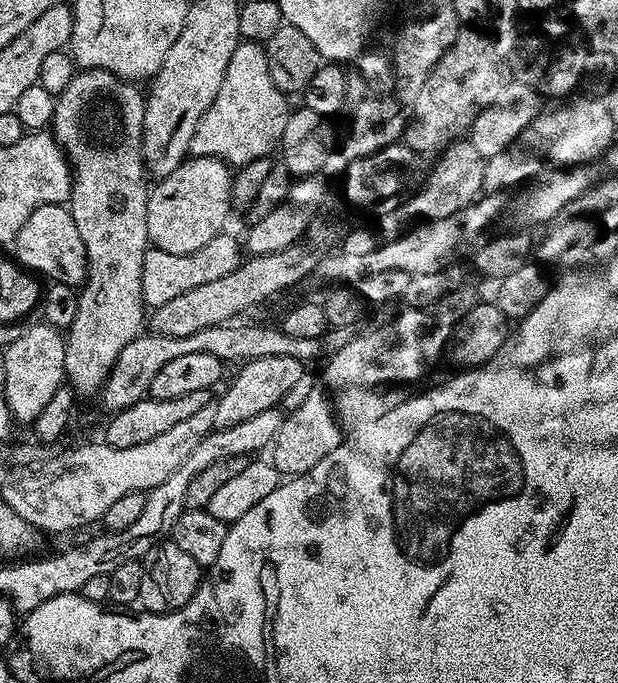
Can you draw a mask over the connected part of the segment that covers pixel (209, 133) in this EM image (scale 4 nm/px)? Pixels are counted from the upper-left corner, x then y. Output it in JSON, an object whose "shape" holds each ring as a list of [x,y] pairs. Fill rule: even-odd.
{"shape":[[[242,42],[234,50],[230,62],[226,66],[226,78],[222,78],[222,86],[214,102],[202,114],[198,122],[198,130],[194,130],[194,138],[188,147],[192,156],[216,156],[229,166],[236,164],[252,164],[260,160],[268,151],[275,149],[282,138],[282,130],[286,130],[289,97],[270,78],[270,66],[266,62],[264,44],[260,42]]]}

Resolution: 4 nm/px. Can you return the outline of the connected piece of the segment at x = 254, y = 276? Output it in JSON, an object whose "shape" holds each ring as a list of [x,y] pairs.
{"shape":[[[304,242],[291,244],[273,253],[249,255],[240,267],[226,274],[226,278],[194,286],[194,290],[186,290],[186,294],[178,294],[178,298],[170,298],[170,302],[155,308],[150,316],[151,331],[158,336],[186,338],[186,334],[198,334],[198,330],[206,330],[208,326],[235,321],[243,317],[240,316],[243,312],[264,303],[294,284],[302,283],[308,275],[311,277],[316,271],[317,263],[316,249],[309,248]]]}

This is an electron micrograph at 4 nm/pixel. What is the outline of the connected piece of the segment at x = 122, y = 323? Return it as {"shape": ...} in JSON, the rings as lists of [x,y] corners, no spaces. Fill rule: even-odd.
{"shape":[[[86,68],[77,71],[76,77],[62,90],[62,94],[56,97],[56,109],[54,118],[50,125],[50,131],[56,137],[56,141],[64,149],[64,155],[68,163],[72,165],[72,195],[70,197],[70,211],[73,216],[74,225],[85,243],[86,258],[88,259],[87,280],[79,289],[78,310],[74,314],[74,322],[66,329],[66,343],[64,346],[64,374],[77,397],[95,397],[104,387],[104,379],[110,374],[114,362],[118,362],[118,354],[122,354],[122,346],[126,346],[138,335],[141,335],[143,326],[146,324],[146,305],[142,298],[142,258],[150,247],[148,231],[146,230],[146,206],[148,205],[148,194],[150,191],[150,176],[144,167],[144,101],[146,99],[143,91],[139,92],[137,85],[131,80],[124,80],[112,72],[101,68]]]}

